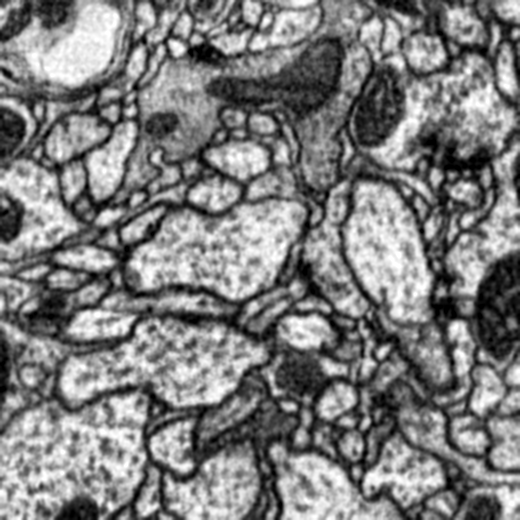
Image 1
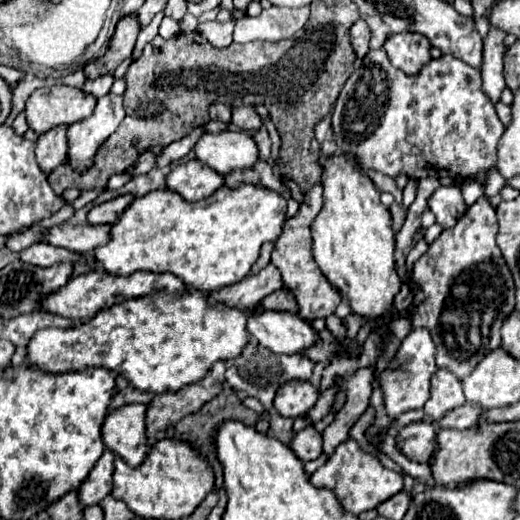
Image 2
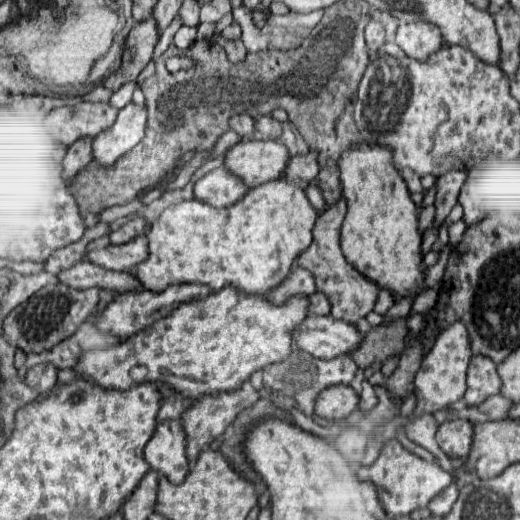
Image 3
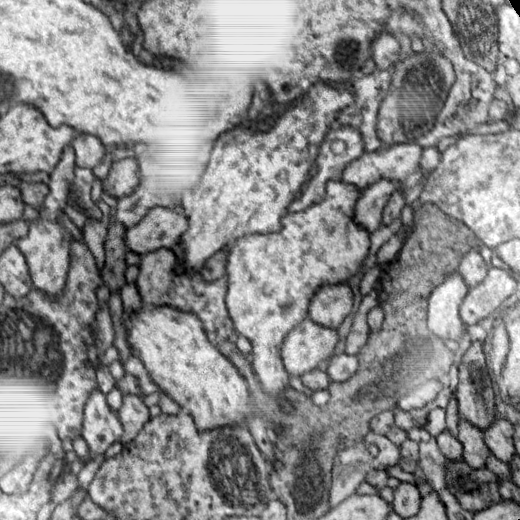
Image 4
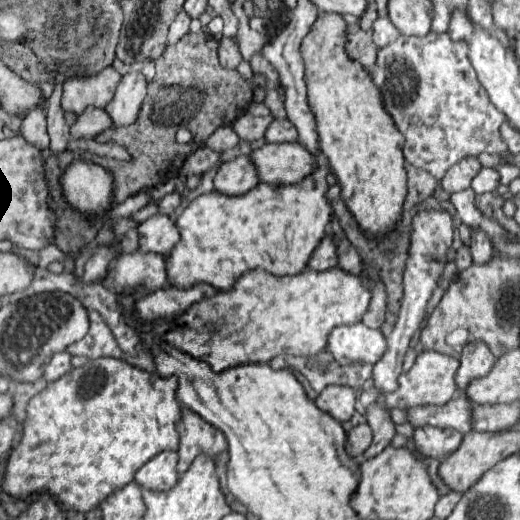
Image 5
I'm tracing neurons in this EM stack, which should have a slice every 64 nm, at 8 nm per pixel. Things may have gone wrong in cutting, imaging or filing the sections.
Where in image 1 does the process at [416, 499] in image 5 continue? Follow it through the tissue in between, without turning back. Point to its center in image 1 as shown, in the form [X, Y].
[407, 474]

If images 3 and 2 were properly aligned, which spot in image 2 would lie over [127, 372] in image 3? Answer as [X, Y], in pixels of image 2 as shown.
[89, 353]

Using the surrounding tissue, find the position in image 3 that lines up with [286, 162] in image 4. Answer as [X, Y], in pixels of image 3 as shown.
[187, 331]

